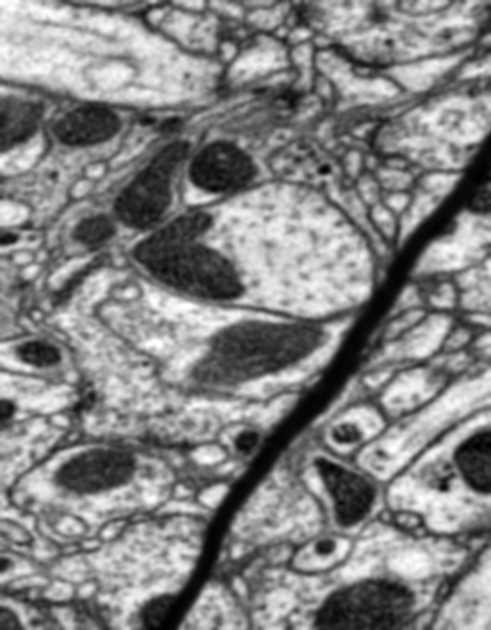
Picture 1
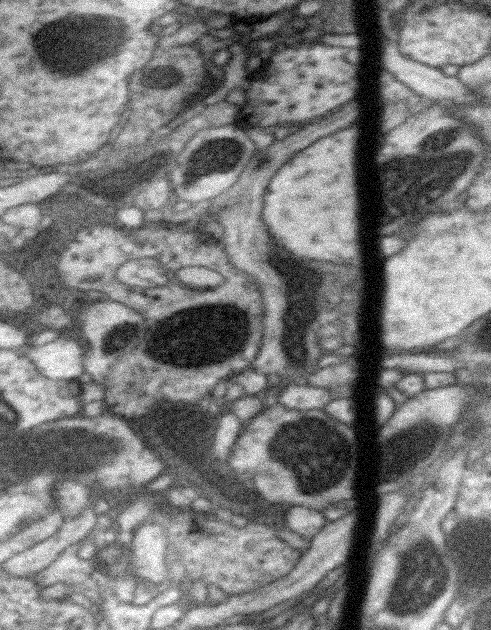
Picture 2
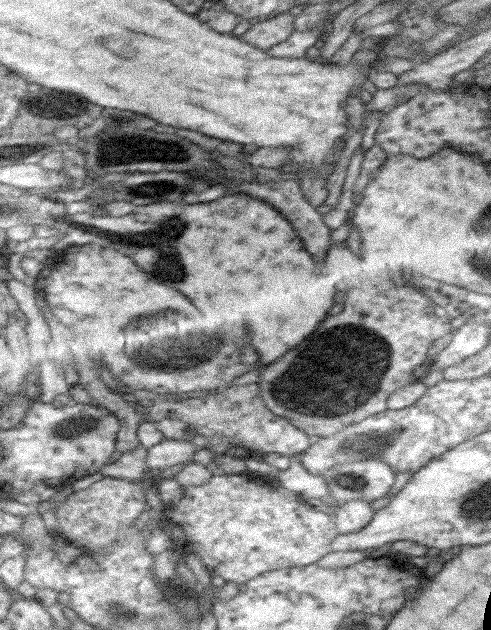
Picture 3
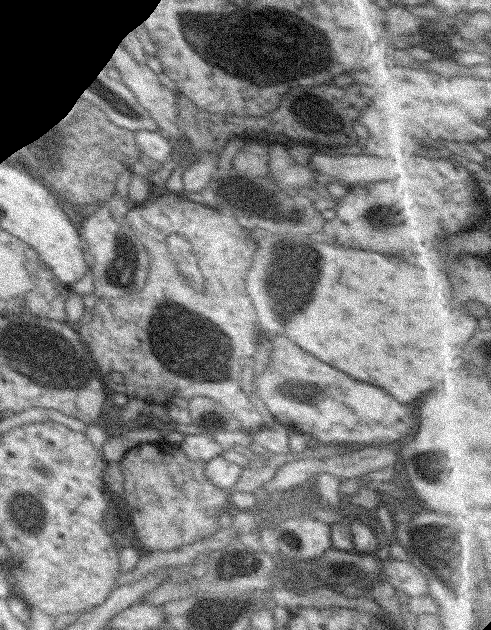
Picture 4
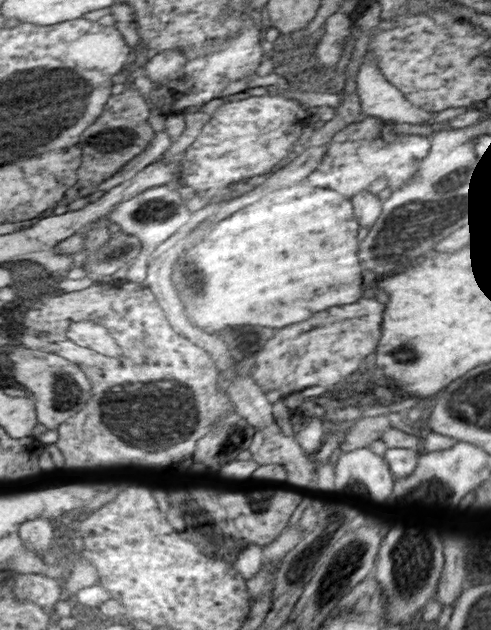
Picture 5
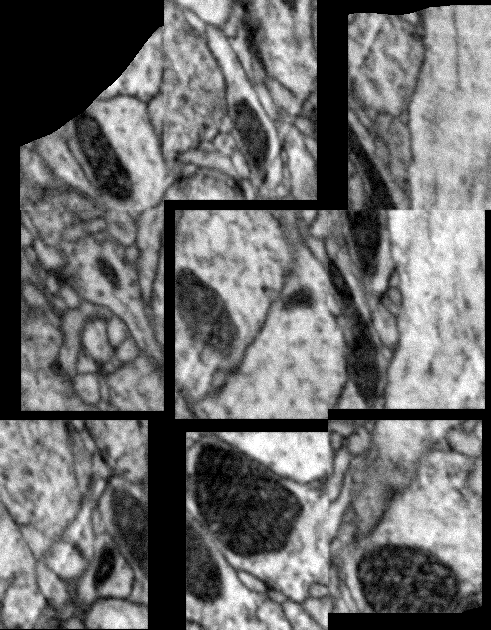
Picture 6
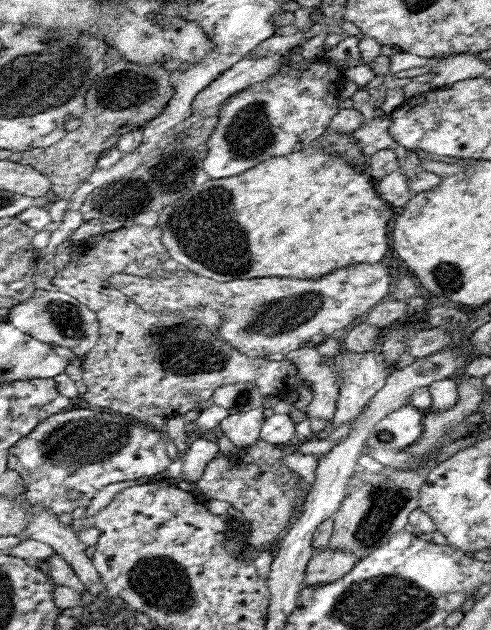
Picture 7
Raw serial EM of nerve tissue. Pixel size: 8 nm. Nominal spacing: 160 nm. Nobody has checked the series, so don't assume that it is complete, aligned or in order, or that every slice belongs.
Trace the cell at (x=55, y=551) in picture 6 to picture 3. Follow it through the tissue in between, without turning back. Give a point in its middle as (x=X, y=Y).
(x=352, y=517)

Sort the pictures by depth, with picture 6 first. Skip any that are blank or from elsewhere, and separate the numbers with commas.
6, 3, 1, 7, 4, 5, 2

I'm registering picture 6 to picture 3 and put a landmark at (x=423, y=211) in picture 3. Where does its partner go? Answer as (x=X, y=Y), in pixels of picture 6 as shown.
(x=406, y=512)

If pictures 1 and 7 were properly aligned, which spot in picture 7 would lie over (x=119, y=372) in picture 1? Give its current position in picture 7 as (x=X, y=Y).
(x=124, y=339)

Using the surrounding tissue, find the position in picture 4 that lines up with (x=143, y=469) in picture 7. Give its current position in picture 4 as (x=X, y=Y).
(x=80, y=415)

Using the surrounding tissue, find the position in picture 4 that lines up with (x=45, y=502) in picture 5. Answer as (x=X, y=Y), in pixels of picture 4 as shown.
(x=10, y=386)

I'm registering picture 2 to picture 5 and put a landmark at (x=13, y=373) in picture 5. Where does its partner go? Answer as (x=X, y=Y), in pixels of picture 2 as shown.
(x=52, y=317)

